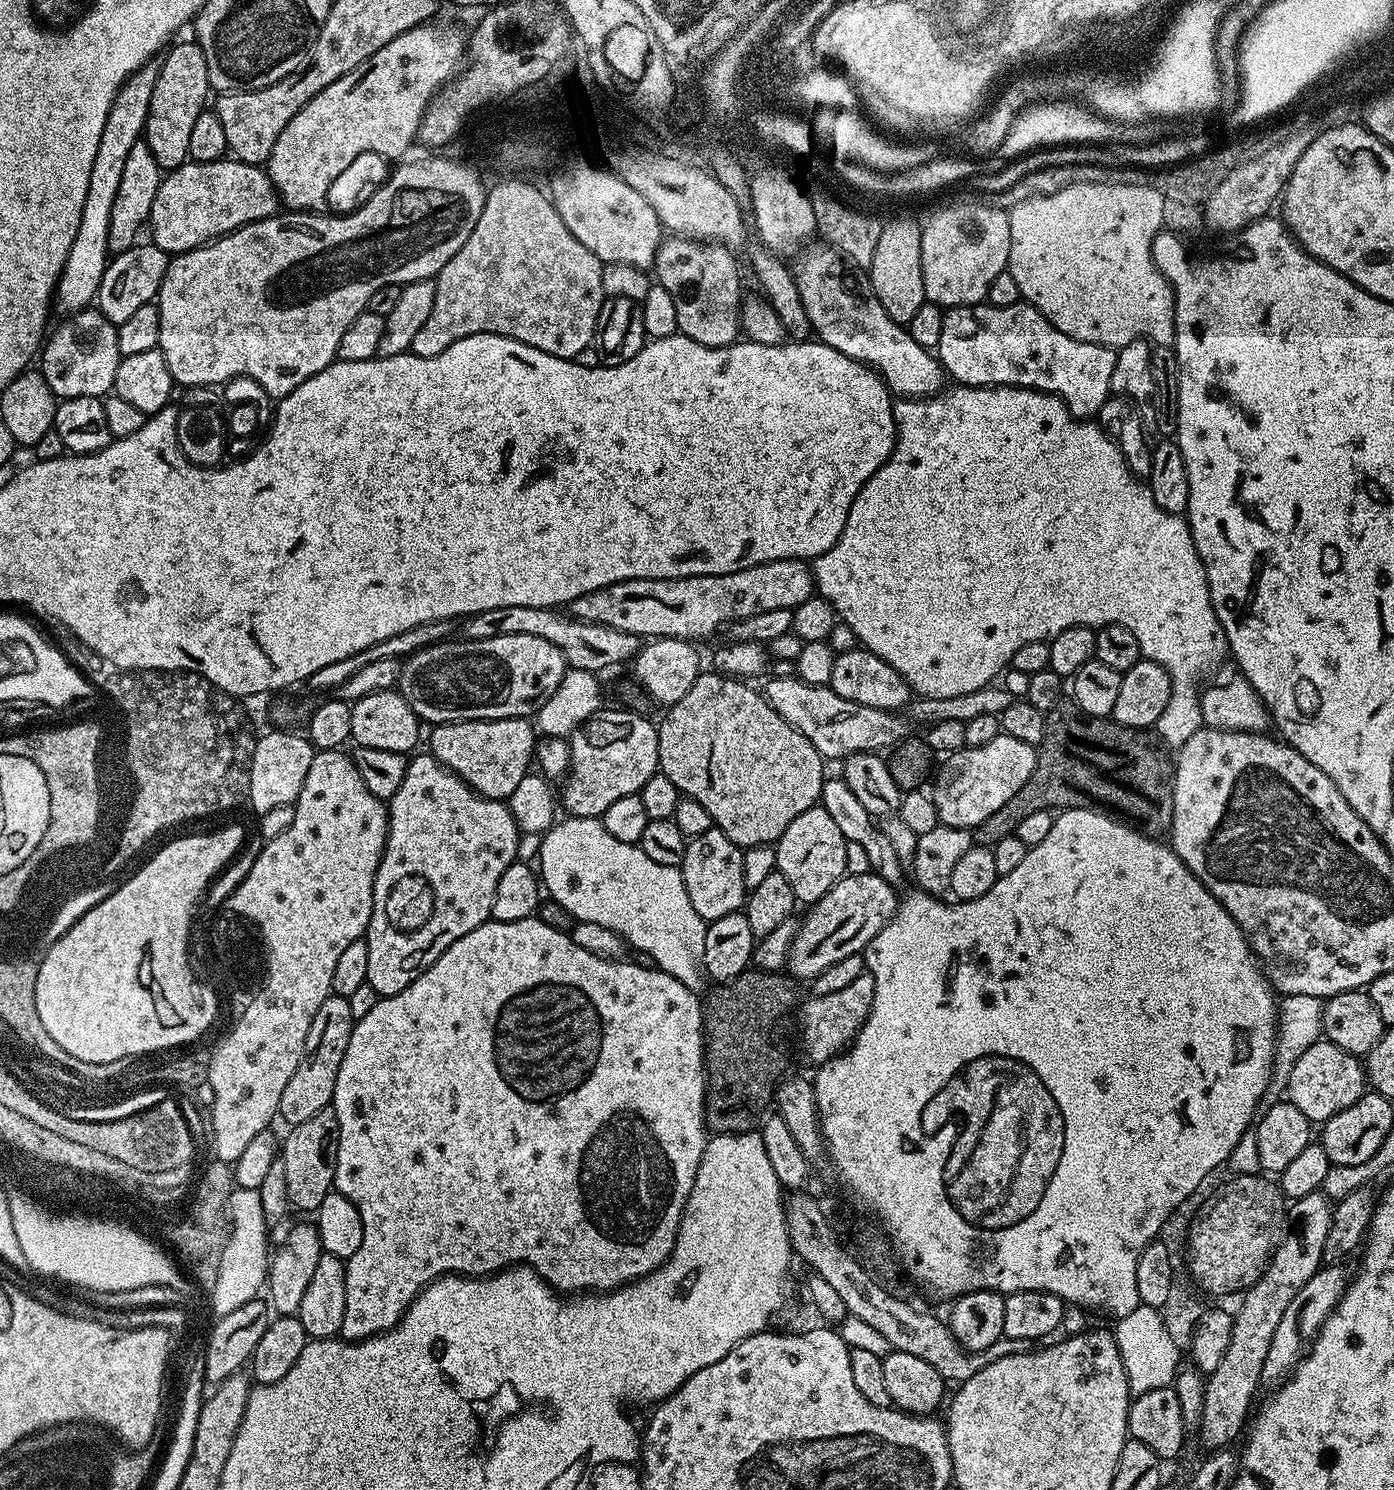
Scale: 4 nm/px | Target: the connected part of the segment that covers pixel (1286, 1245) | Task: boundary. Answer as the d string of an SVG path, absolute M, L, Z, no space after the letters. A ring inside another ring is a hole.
M1323 1191L1291 1201L1286 1212L1286 1231L1269 1258L1264 1275L1243 1293L1244 1301L1241 1302L1240 1309L1235 1309L1232 1318L1230 1346L1226 1349L1218 1370L1207 1373L1204 1382L1202 1418L1198 1433L1200 1432L1200 1440L1208 1450L1227 1449L1231 1445L1228 1443L1240 1431L1245 1431L1253 1411L1252 1395L1256 1388L1261 1387L1262 1362L1266 1362L1270 1338L1274 1338L1274 1330L1278 1322L1282 1322L1282 1314L1286 1314L1286 1306L1290 1306L1294 1294L1298 1294L1298 1290L1302 1290L1302 1286L1306 1286L1306 1282L1310 1282L1310 1278L1314 1278L1316 1271L1322 1267L1332 1209L1333 1205Z

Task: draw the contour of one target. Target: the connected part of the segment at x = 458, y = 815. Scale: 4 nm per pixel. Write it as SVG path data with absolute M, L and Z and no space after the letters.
M431 754L415 756L413 755L409 759L406 778L402 778L402 786L398 786L398 790L393 794L391 800L387 801L388 837L374 878L372 913L366 933L368 941L368 949L366 950L368 978L366 982L370 986L374 986L377 997L393 996L398 994L398 990L406 990L406 986L410 986L410 982L414 982L414 978L421 976L449 946L458 942L458 938L462 938L462 934L470 934L470 930L488 923L494 906L494 890L498 890L498 878L502 878L506 866L510 866L517 859L516 851L519 850L520 839L522 839L520 828L514 822L514 814L510 814L505 801L491 800L480 796L462 777L456 776L444 765L437 762L435 756Z

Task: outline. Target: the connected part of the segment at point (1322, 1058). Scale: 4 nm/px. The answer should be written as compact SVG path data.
M1319 1039L1294 1062L1290 1070L1290 1078L1286 1089L1287 1103L1298 1106L1302 1114L1313 1122L1330 1119L1338 1110L1346 1110L1346 1106L1354 1106L1358 1098L1366 1091L1366 1073L1361 1057L1352 1056L1346 1050L1334 1046L1326 1039Z

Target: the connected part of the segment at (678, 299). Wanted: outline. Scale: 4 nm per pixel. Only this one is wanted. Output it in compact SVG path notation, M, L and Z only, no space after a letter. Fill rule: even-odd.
M675 234L661 239L660 248L656 252L654 265L655 279L674 298L674 307L678 309L678 332L686 338L692 338L694 342L700 342L702 346L711 348L725 348L737 343L740 331L740 272L736 269L736 260L731 256L731 251L725 250L715 242L702 240L688 240L684 236Z

